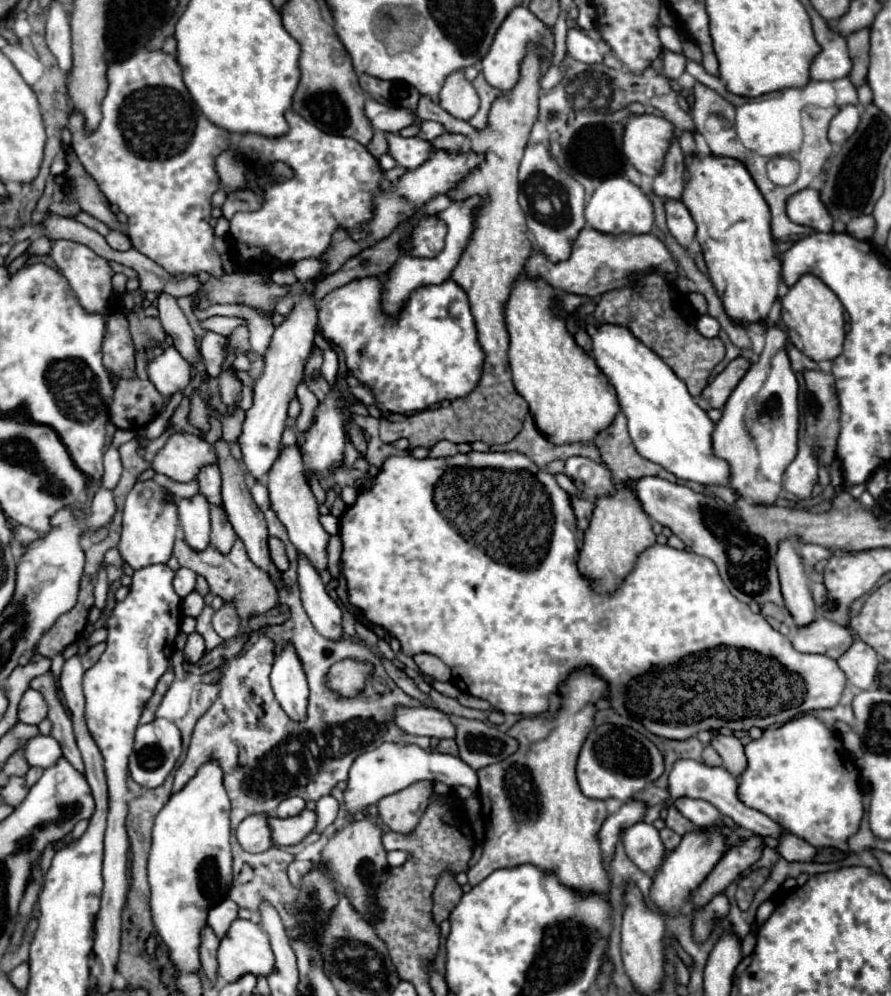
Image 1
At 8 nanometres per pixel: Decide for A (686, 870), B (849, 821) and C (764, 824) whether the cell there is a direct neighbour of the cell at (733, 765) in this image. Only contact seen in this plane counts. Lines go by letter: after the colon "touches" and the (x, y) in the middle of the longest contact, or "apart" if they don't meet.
A: apart
B: touches (745, 760)
C: touches (729, 771)

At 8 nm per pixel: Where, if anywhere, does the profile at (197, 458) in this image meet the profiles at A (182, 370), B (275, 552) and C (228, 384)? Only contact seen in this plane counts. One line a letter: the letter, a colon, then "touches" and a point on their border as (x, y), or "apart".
A: apart
B: apart
C: apart

